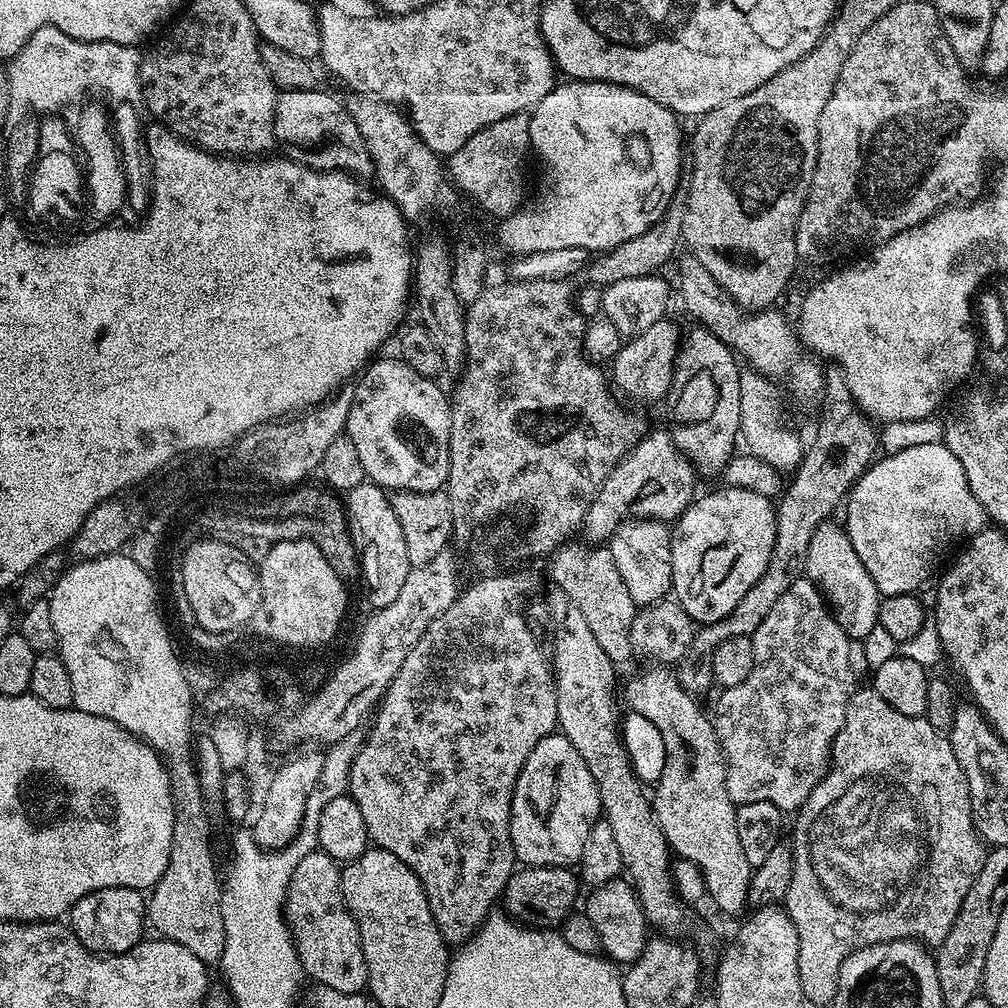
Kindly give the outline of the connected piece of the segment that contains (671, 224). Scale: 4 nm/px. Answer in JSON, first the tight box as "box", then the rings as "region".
{"box":[586,194,687,286],"region":[[[677,194],[673,196],[671,204],[664,211],[664,217],[655,226],[626,242],[622,242],[617,248],[599,255],[588,264],[586,275],[588,274],[589,278],[592,279],[589,281],[596,286],[607,286],[618,282],[620,279],[650,276],[660,270],[658,268],[662,267],[668,259],[671,258],[672,260],[677,255],[678,249],[676,250],[676,247],[681,247],[687,205],[687,195]]]}

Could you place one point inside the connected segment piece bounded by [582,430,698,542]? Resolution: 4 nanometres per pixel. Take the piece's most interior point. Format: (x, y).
(654, 481)

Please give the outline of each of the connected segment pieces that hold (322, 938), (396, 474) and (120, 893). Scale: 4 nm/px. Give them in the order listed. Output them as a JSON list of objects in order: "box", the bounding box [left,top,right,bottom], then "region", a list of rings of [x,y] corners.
[{"box":[284,850,368,993],"region":[[[317,850],[306,854],[306,858],[302,858],[294,866],[294,874],[288,883],[284,899],[284,921],[292,931],[292,940],[296,943],[300,967],[303,968],[305,977],[309,981],[317,980],[315,983],[319,987],[330,990],[363,993],[368,982],[366,958],[362,954],[362,942],[356,920],[344,904],[344,895],[340,889],[340,870],[341,865],[331,860],[324,852]]]},{"box":[346,359,449,493],"region":[[[373,359],[363,369],[360,385],[355,385],[346,429],[358,450],[364,475],[393,493],[441,491],[448,482],[449,397],[444,397],[435,379],[410,370],[403,360],[380,359]]]},{"box":[70,888,146,954],"region":[[[103,888],[87,892],[70,909],[70,927],[72,933],[86,946],[91,952],[101,954],[119,954],[130,950],[135,944],[141,943],[143,932],[146,932],[146,900],[139,888]]]}]

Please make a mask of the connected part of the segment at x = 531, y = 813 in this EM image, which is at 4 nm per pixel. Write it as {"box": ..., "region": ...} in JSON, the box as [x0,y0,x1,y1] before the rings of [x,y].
{"box":[510,734,601,868],"region":[[[562,734],[542,738],[542,742],[538,742],[538,746],[530,750],[530,758],[526,758],[512,791],[510,834],[517,861],[521,865],[537,868],[575,865],[582,854],[582,846],[585,845],[591,827],[601,816],[598,786],[594,782],[594,774],[590,774],[590,766],[582,762],[582,754],[578,754],[578,750],[574,750],[574,746]]]}

